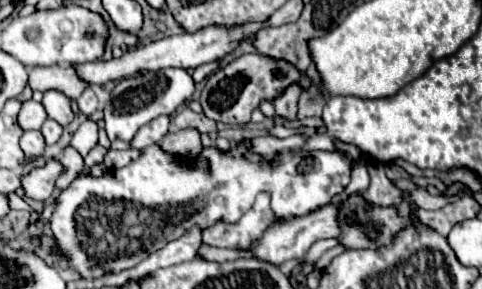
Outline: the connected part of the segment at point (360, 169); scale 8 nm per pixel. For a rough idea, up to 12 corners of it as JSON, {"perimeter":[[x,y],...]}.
{"perimeter":[[364,161],[354,163],[354,175],[342,195],[332,199],[348,197],[364,191],[370,183]]}

